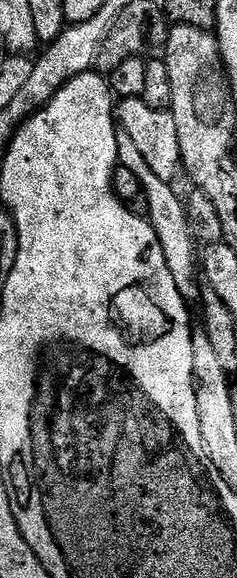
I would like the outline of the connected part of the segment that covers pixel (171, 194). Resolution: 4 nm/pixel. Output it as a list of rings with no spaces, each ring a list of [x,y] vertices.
[[[123,131],[116,135],[116,159],[119,164],[125,165],[134,175],[138,175],[138,183],[142,183],[142,191],[146,195],[146,220],[154,227],[154,235],[158,235],[158,243],[162,247],[162,255],[166,255],[166,267],[170,267],[170,275],[174,275],[174,283],[178,291],[184,296],[185,302],[192,303],[198,297],[198,284],[192,278],[192,260],[197,260],[198,246],[190,235],[188,226],[188,210],[182,197],[175,193],[169,182],[158,179],[150,167],[146,167],[146,159],[138,152],[134,139]]]

